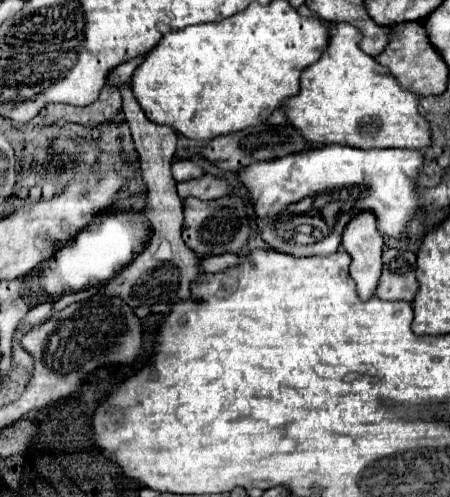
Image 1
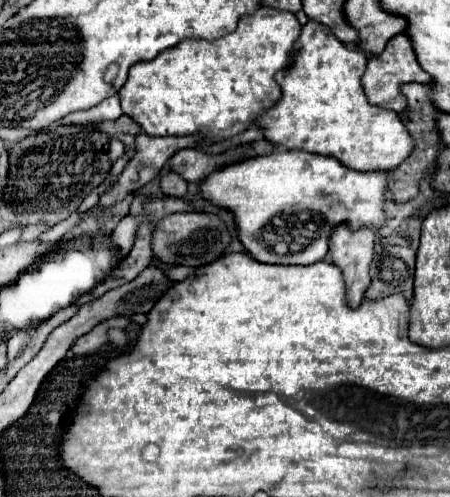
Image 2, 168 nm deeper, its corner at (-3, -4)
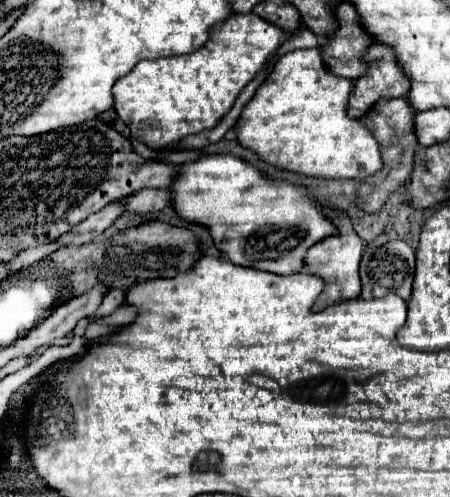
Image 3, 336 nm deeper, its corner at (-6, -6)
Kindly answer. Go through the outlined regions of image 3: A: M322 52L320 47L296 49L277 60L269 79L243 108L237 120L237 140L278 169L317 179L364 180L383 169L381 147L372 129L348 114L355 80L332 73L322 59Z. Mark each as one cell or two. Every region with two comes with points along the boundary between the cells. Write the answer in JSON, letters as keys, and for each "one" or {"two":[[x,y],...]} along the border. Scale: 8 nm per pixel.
{"A":"one"}

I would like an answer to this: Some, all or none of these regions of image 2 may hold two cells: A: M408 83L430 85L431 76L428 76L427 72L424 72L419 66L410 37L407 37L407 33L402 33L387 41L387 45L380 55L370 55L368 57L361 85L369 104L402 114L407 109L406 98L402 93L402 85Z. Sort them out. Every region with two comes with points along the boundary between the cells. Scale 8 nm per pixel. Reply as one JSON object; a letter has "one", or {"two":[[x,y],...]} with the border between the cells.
{"A":"one"}

